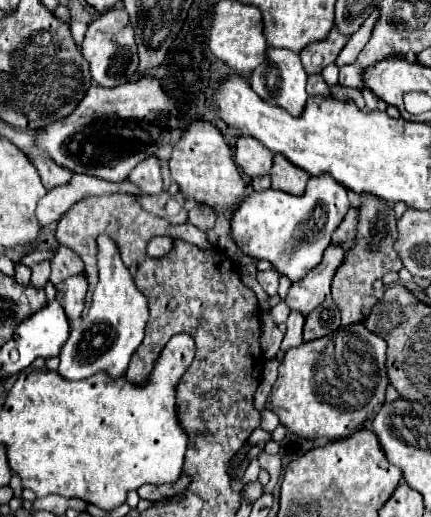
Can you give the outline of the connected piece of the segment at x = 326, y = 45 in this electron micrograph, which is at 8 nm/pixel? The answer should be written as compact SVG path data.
M337 28L331 30L331 34L321 42L311 42L299 56L303 62L303 68L307 74L321 72L325 66L333 64L343 46L349 42L349 36L341 34Z

